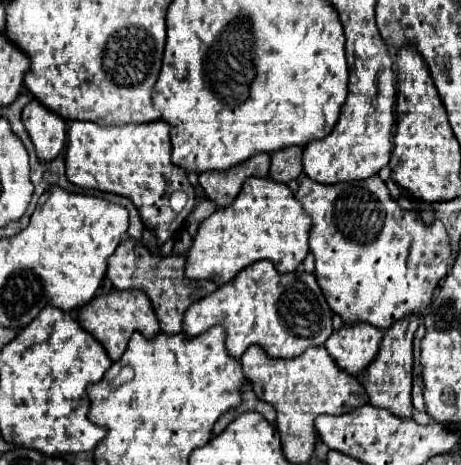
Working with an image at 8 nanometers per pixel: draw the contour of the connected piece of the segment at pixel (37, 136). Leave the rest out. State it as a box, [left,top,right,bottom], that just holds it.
[22,100,66,162]

